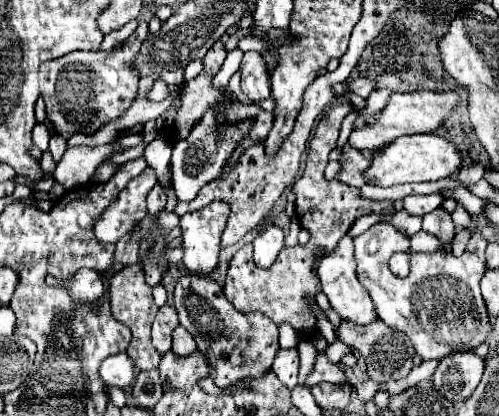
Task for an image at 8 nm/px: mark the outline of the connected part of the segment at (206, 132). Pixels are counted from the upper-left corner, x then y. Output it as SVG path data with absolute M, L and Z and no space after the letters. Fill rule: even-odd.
M211 112L207 114L207 118L203 118L201 126L197 126L193 134L189 134L189 138L173 146L173 156L171 156L173 186L175 186L175 196L181 202L191 202L207 182L219 176L223 162L227 160L227 154L231 154L231 150L235 150L235 146L243 140L243 134L247 134L249 122L241 122L239 126L233 126L231 130L221 128L221 134L215 134L215 126L217 126L217 116L215 112Z

